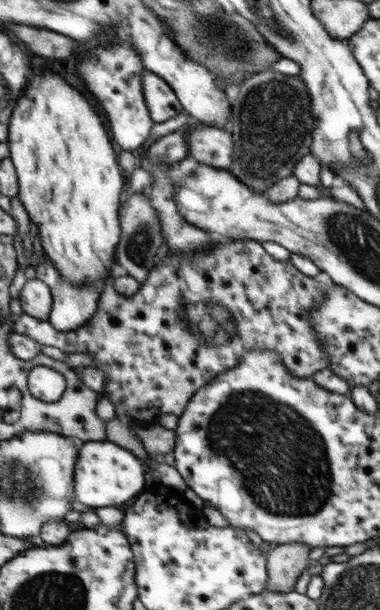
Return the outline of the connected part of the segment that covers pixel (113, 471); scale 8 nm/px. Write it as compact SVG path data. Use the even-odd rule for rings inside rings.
M99 441L81 442L78 452L78 464L74 474L74 491L79 502L91 509L115 507L117 504L129 502L137 494L147 489L149 477L141 470L141 462L133 453L123 450L121 446Z

